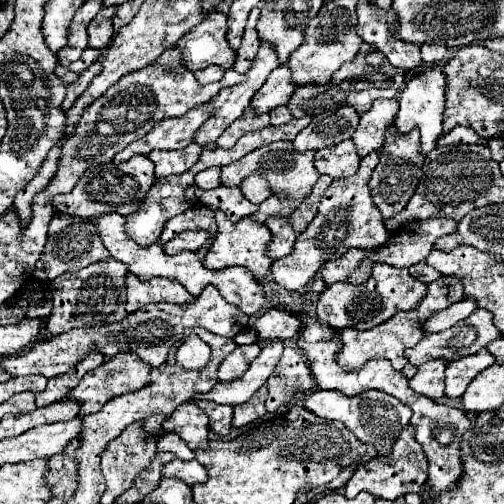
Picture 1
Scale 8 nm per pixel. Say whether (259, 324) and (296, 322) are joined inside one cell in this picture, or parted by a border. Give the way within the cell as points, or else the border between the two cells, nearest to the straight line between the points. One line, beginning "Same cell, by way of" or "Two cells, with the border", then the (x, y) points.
Same cell, by way of (277, 319)

